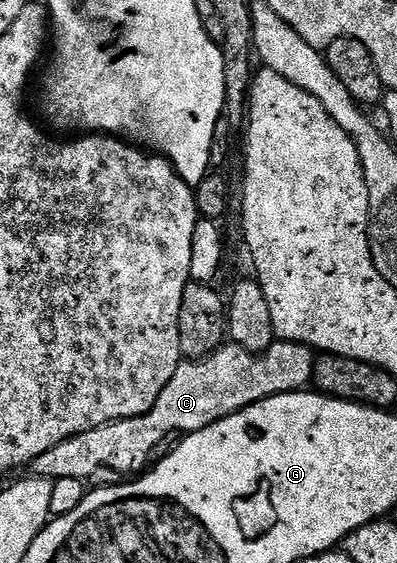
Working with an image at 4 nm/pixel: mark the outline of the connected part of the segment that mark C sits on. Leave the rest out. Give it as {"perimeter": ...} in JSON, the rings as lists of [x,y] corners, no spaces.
{"perimeter":[[[280,339],[274,340],[273,344],[267,346],[264,353],[248,353],[243,347],[226,343],[209,357],[182,360],[175,375],[171,375],[171,383],[163,387],[163,395],[155,399],[155,407],[151,407],[151,411],[131,419],[112,421],[91,431],[83,431],[83,435],[75,435],[71,439],[63,439],[63,443],[51,447],[51,451],[46,451],[44,455],[39,455],[39,459],[33,461],[32,476],[48,477],[52,482],[59,479],[79,479],[88,482],[89,477],[100,469],[119,471],[122,475],[140,474],[154,460],[159,443],[163,443],[163,439],[194,433],[227,415],[235,415],[243,411],[243,407],[251,407],[268,397],[280,393],[302,392],[313,380],[314,360],[314,350],[309,346],[301,345],[298,341]]]}

